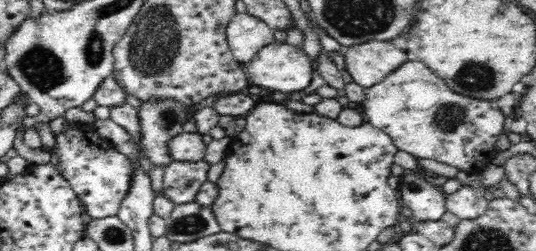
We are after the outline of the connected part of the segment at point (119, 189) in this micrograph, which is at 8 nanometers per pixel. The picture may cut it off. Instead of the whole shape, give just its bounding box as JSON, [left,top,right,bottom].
[53,123,135,219]

